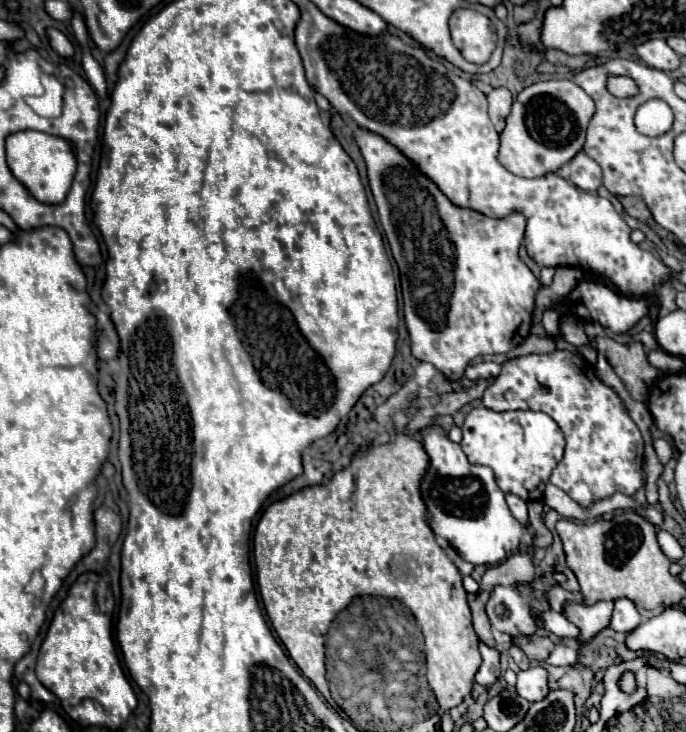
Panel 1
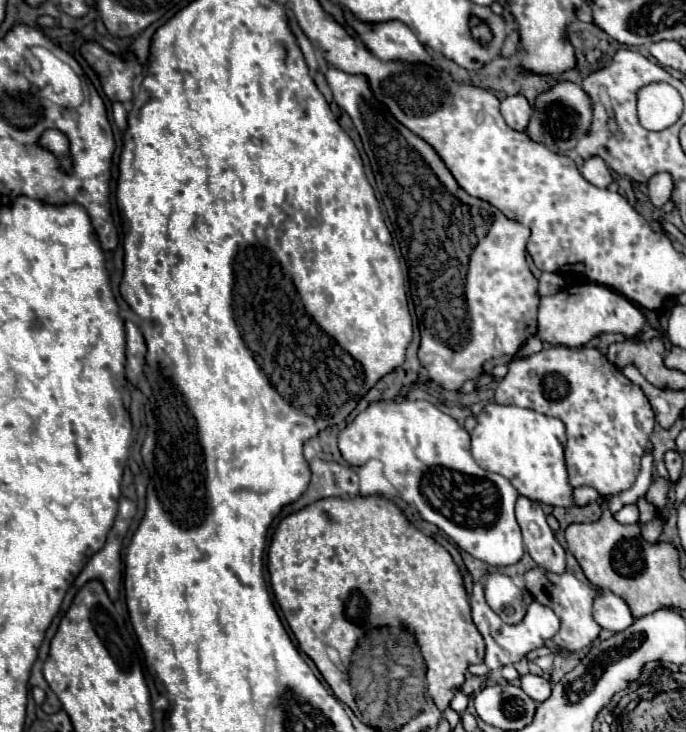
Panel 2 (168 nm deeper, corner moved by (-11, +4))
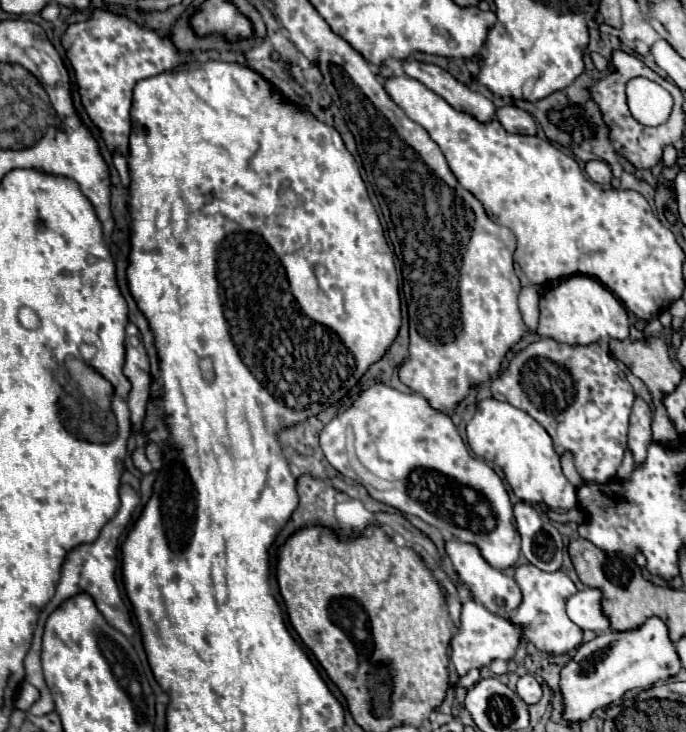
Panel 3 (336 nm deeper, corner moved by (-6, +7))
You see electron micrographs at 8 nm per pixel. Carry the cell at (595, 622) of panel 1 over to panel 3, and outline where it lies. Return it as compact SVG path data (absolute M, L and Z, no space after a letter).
M528 563L528 565L516 567L514 579L522 589L524 599L520 607L508 617L508 621L518 625L522 629L522 635L530 643L534 643L538 651L544 651L550 655L562 655L578 647L582 643L582 629L574 625L566 615L566 601L570 595L576 593L576 585L570 581L570 577L564 571L546 573Z

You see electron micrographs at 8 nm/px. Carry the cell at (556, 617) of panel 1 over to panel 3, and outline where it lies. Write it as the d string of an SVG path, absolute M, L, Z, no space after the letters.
M474 599L462 605L462 615L454 631L456 633L452 635L452 641L450 641L450 647L452 647L450 661L460 677L464 677L470 669L480 669L484 665L490 665L494 659L508 661L514 655L516 647L520 645L520 637L522 637L522 631L518 625L510 623L508 619L492 615Z

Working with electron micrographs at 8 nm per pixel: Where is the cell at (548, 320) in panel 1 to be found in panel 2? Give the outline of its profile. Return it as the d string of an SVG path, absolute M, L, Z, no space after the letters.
M587 282L587 284L569 286L553 296L541 298L537 336L549 344L583 346L593 336L603 334L603 332L633 336L643 328L643 324L645 324L645 314L635 302L627 300L623 294L619 294L607 286Z

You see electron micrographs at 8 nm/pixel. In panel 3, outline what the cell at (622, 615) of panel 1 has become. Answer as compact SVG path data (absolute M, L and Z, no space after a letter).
M584 589L584 591L574 593L566 601L566 613L570 621L574 621L580 629L608 631L610 623L602 615L600 599L602 599L602 593L598 589Z

